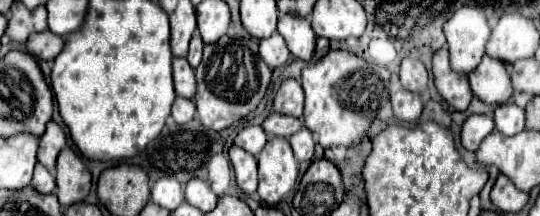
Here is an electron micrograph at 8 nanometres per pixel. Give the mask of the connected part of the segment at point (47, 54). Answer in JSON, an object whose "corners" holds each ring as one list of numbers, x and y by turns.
{"corners":[[42,31,42,33,30,35,26,47,28,47,28,53,32,53,34,57,50,61,50,59,54,59,62,51,64,39,54,35,52,31]]}

